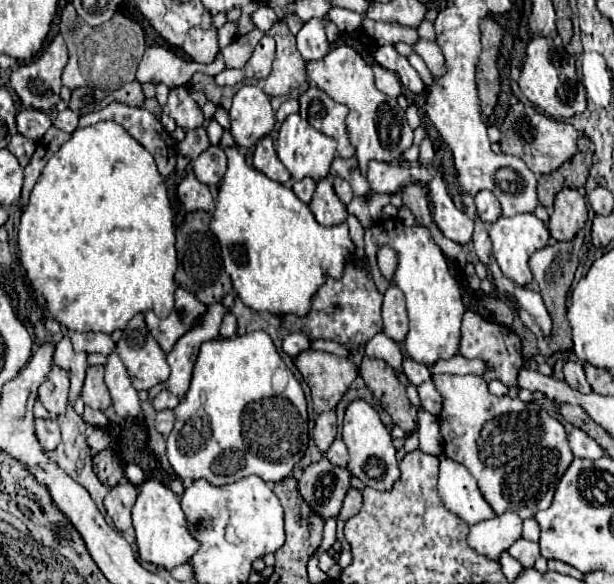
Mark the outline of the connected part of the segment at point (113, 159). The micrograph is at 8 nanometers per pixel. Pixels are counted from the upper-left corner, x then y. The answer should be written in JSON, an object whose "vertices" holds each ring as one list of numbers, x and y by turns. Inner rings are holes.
{"vertices":[[99,121,97,125,91,125,91,127,79,127,77,131,73,131,71,139,67,143,63,143,61,149,47,161,39,181,35,183,35,187,31,191,29,203,23,209,17,243,19,243,19,259,21,259,21,265,25,269,25,275,31,283,31,287,39,295,45,297,49,313,67,329,75,329,75,331,89,329,89,331,99,331,99,333,109,335,115,329,125,329,129,319,137,313,155,311,157,317,165,317,165,315,169,315,169,311,173,311,173,293,177,289,177,285,173,281,175,269,177,269,177,253,175,253,175,233,173,233,173,211,169,205,167,187,165,187,163,177,157,171,153,155,145,147,141,147,119,123]]}

